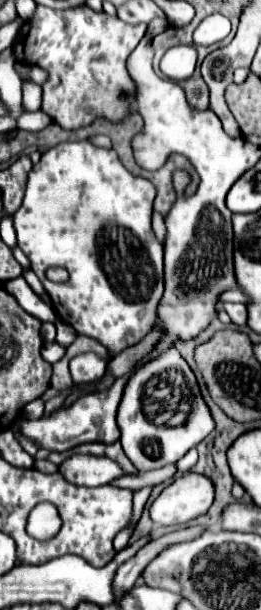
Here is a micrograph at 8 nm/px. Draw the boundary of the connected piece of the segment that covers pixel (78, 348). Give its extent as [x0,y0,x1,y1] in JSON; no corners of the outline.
[65,336,109,364]

